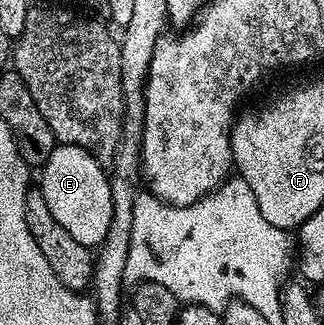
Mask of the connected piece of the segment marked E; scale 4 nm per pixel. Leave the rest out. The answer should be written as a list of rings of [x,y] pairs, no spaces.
[[[55,143],[52,154],[48,154],[48,162],[40,165],[40,172],[40,191],[44,194],[44,206],[48,206],[48,214],[52,214],[52,218],[56,218],[56,222],[60,222],[60,226],[64,226],[64,231],[71,238],[76,238],[80,246],[91,250],[97,249],[108,234],[108,226],[112,226],[112,186],[107,169],[100,162],[96,162],[96,158],[88,154],[88,150],[71,144]]]

